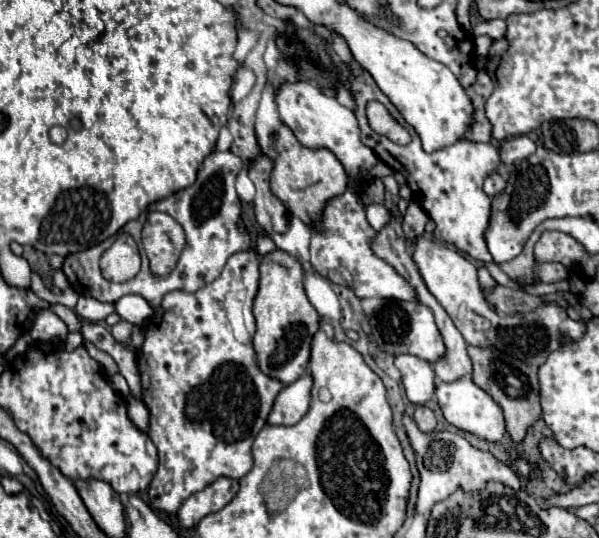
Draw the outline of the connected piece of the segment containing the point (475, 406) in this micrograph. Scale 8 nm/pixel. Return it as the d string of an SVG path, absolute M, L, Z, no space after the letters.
M458 378L456 382L436 382L436 398L438 404L442 408L444 418L466 432L472 432L488 442L498 442L504 438L506 434L506 424L504 424L504 414L500 410L500 406L492 400L492 396L488 392L484 392L480 386L476 386L472 382L472 378Z

